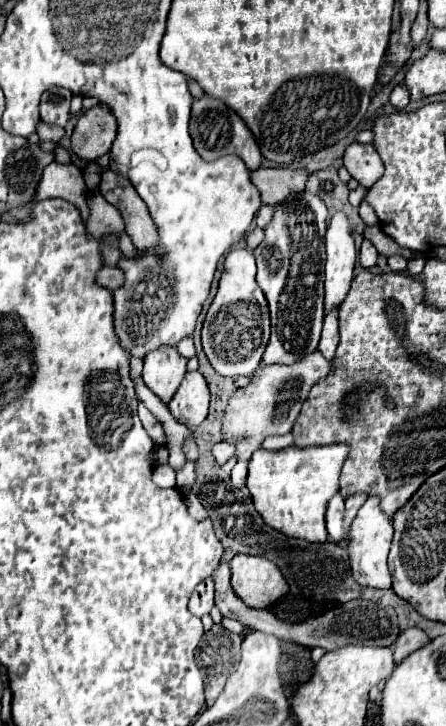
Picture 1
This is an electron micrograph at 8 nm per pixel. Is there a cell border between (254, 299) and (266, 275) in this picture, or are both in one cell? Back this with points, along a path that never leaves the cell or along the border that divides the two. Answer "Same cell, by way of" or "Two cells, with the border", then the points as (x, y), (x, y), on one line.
Two cells, with the border (254, 250), (256, 257), (256, 280), (267, 298), (270, 311), (270, 339), (262, 356), (262, 364)

